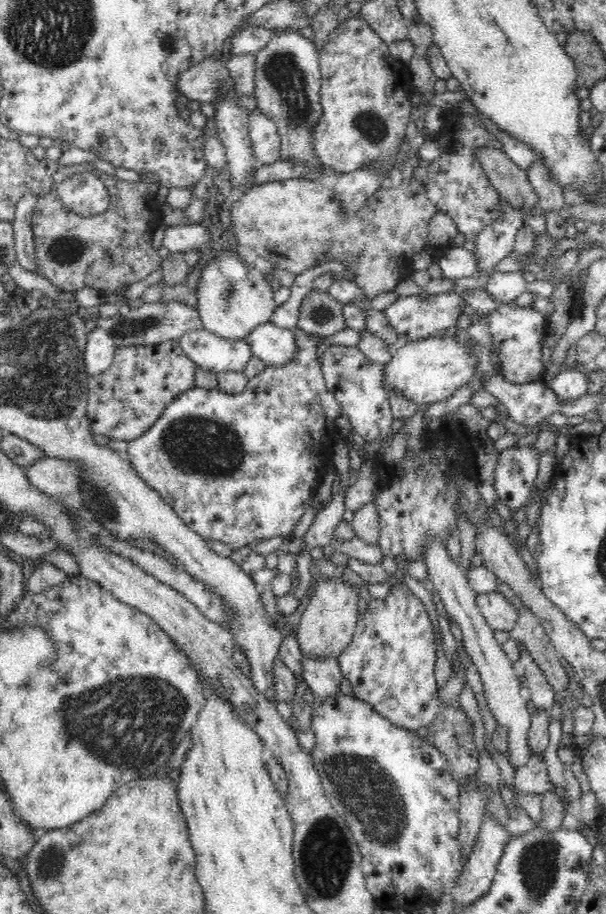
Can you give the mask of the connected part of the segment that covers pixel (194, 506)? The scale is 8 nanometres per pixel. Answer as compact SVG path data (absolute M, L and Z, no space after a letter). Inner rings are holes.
M298 328L294 331L297 356L284 366L266 364L260 374L248 380L244 392L228 394L219 388L193 387L178 394L160 414L160 418L140 438L128 443L126 458L140 478L175 510L175 513L196 534L204 539L221 541L232 551L257 541L291 536L314 500L314 484L310 476L300 478L298 472L316 470L316 438L318 432L338 430L336 422L343 415L342 405L325 385L325 376L318 357L317 335Z

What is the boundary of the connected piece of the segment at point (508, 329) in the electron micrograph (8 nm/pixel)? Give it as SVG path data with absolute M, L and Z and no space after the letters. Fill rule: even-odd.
M516 304L500 305L488 314L489 331L494 350L498 354L496 369L506 381L514 384L541 382L544 375L541 342L545 340L547 321L542 313L533 307L519 307Z

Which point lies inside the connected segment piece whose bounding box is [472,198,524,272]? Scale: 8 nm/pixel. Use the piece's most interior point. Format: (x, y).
(494, 243)

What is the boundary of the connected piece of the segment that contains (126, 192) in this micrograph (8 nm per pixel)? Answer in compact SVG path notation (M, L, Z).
M96 172L102 180L104 180L105 187L107 188L108 194L110 195L109 208L103 214L82 217L74 212L68 212L66 214L66 218L64 218L64 204L59 200L58 193L56 192L56 188L52 190L52 192L48 192L48 194L41 196L39 201L37 202L37 208L32 216L32 230L34 233L34 238L36 241L36 257L38 257L38 274L43 277L48 278L48 281L53 285L56 285L59 289L66 292L74 293L76 290L82 290L82 288L86 288L89 286L90 288L94 288L99 292L100 295L106 297L109 294L114 294L114 292L118 292L118 290L122 290L124 286L129 287L134 282L140 282L140 280L144 280L144 278L148 278L152 272L154 272L157 268L161 266L161 257L159 255L159 251L152 248L150 243L147 243L146 237L144 237L144 233L151 230L151 228L159 228L162 226L162 219L159 214L160 211L157 208L157 203L155 200L157 199L157 188L158 188L158 177L153 174L153 172L145 173L137 182L124 181L123 179L118 179L116 176L111 176L106 173L100 174L100 172Z

